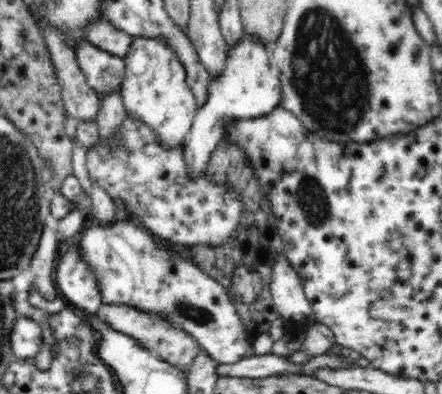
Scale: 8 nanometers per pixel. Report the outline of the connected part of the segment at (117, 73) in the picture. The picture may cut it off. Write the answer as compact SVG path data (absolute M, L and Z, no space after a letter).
M88 40L78 43L74 52L86 82L99 96L110 90L121 90L124 78L123 58L99 49Z

